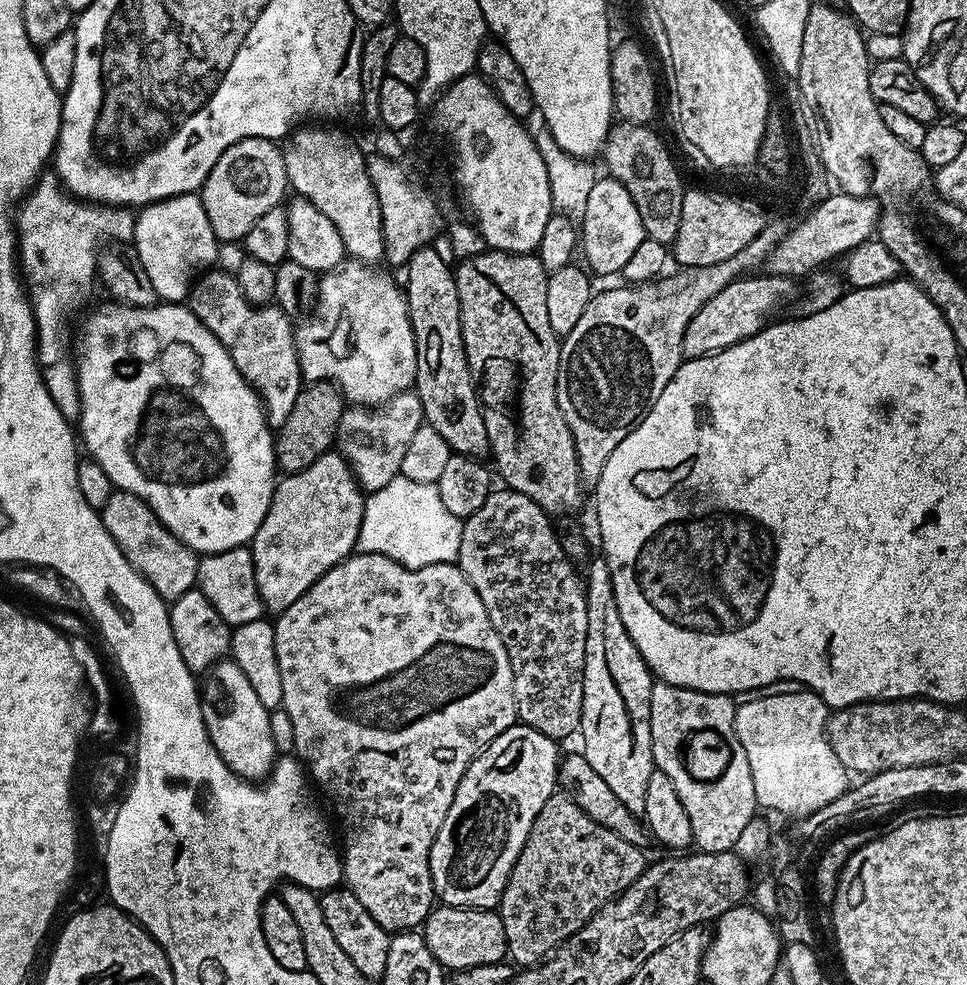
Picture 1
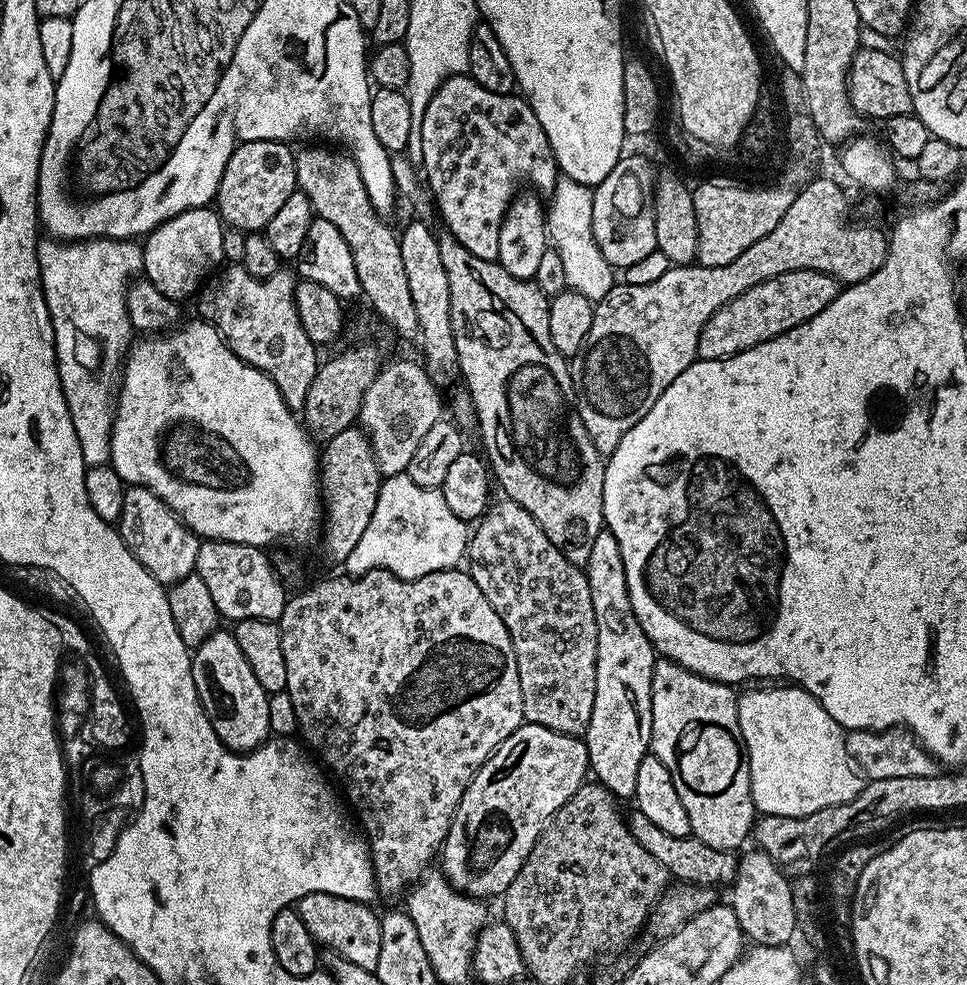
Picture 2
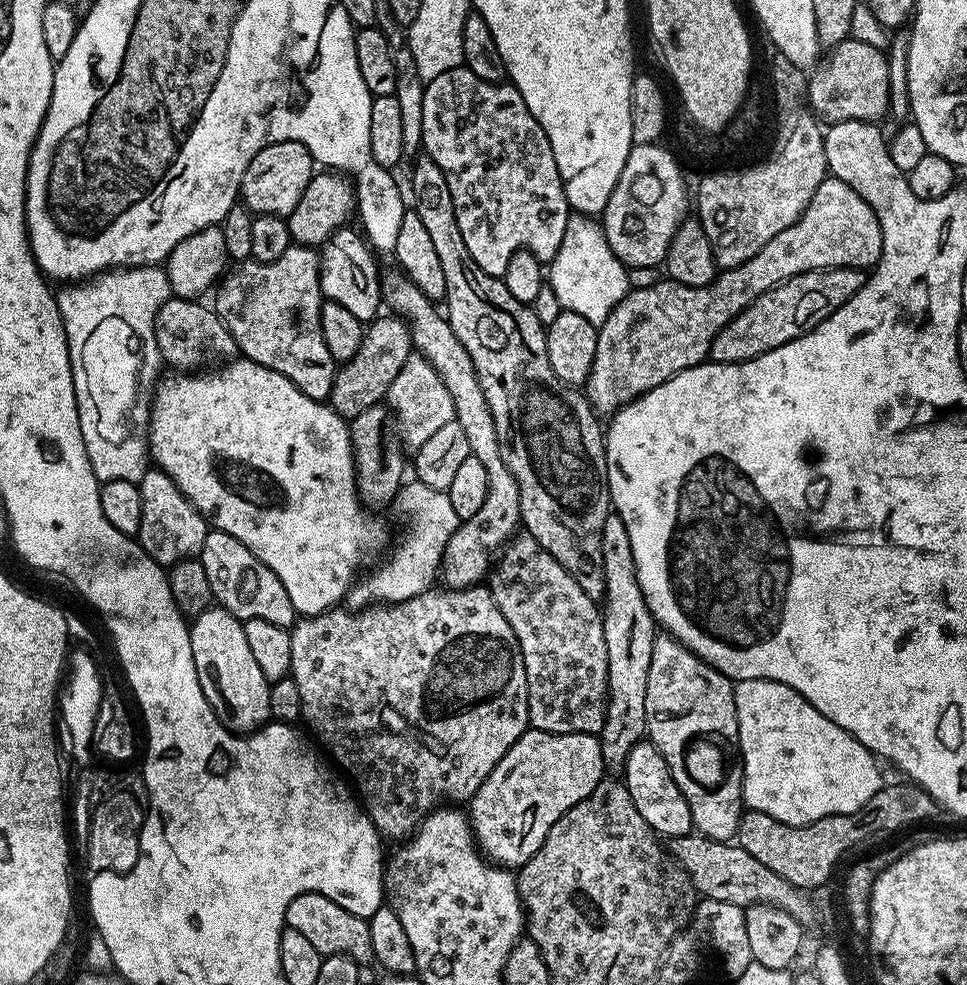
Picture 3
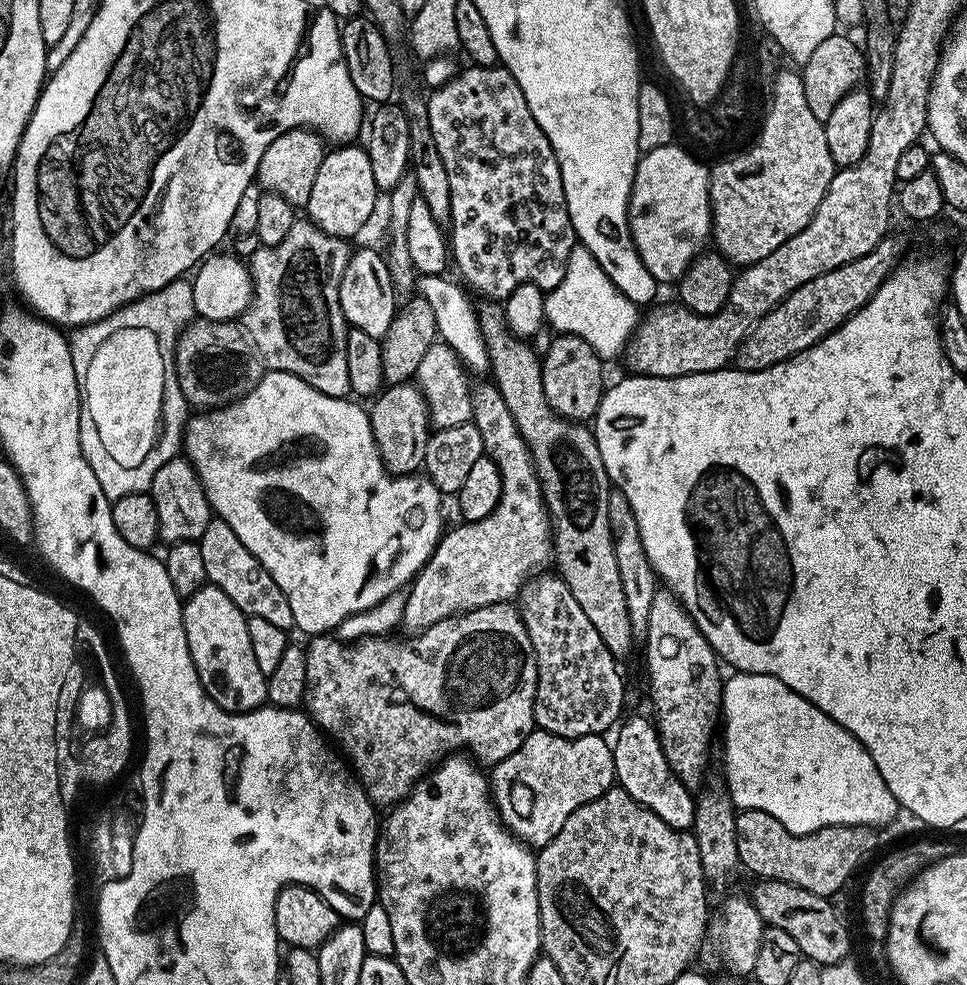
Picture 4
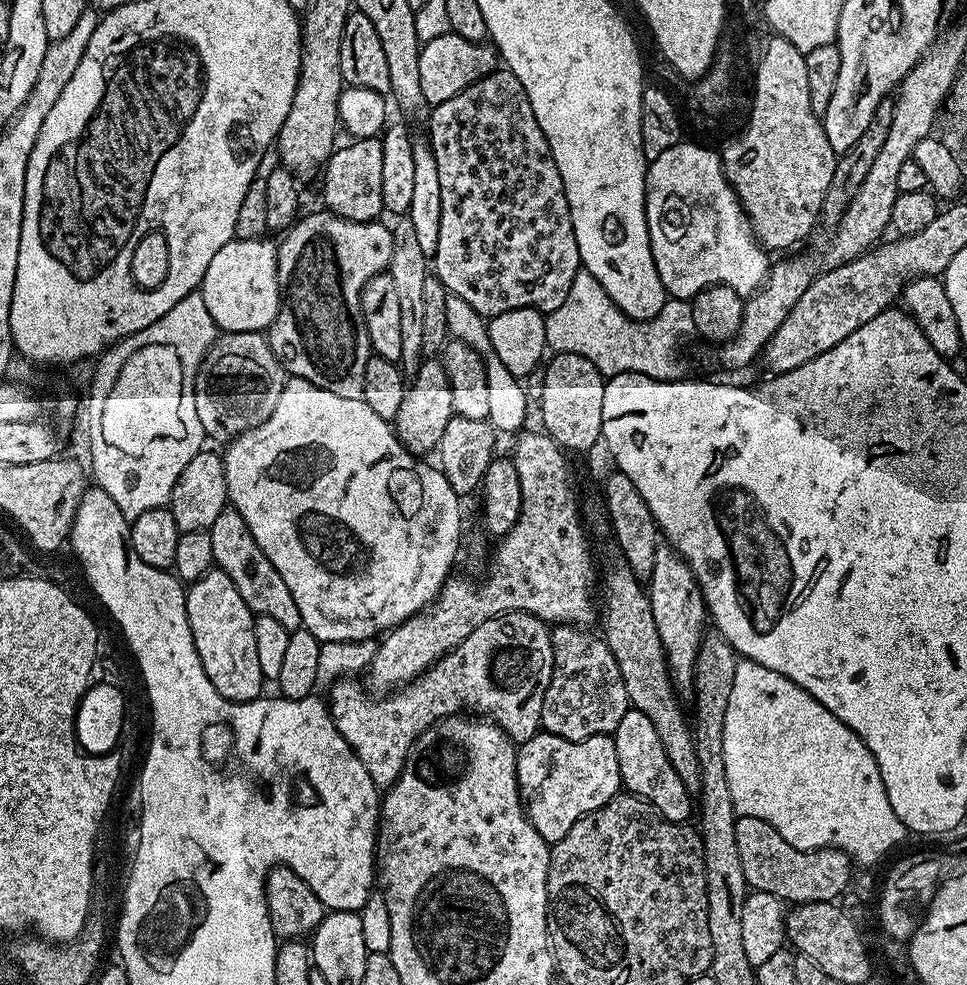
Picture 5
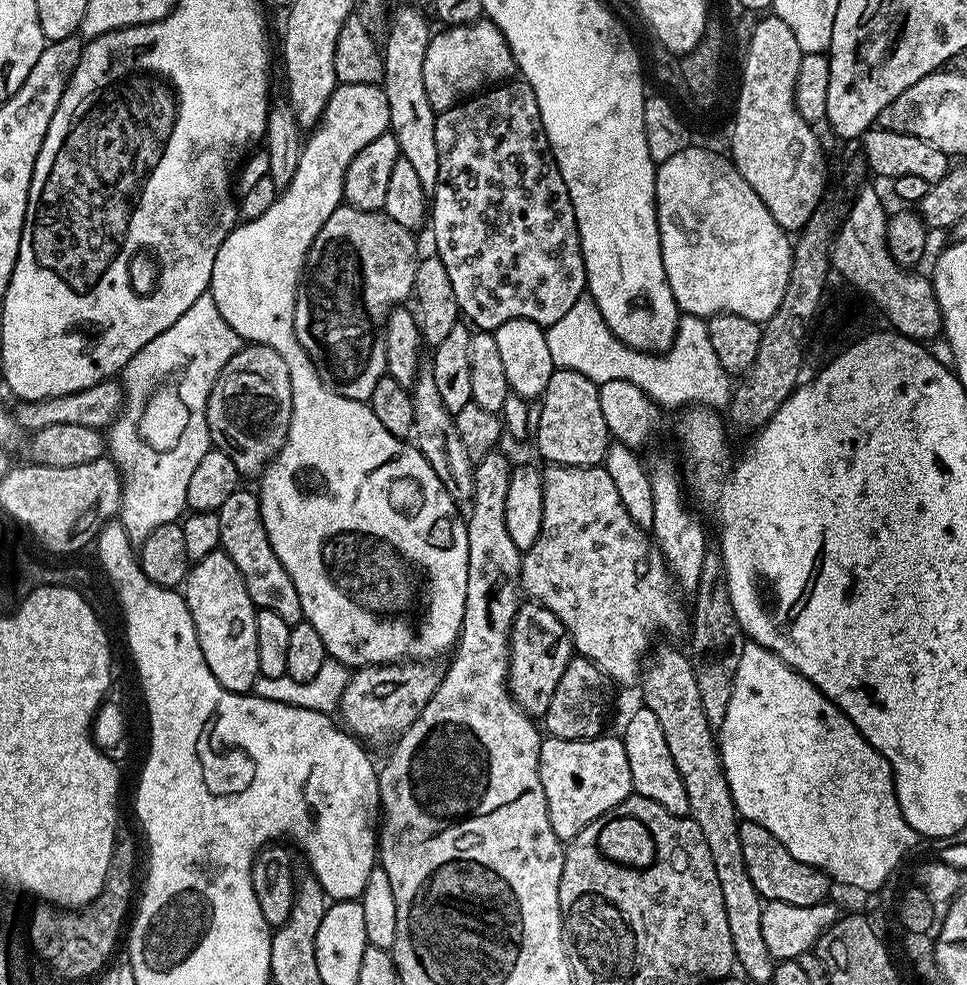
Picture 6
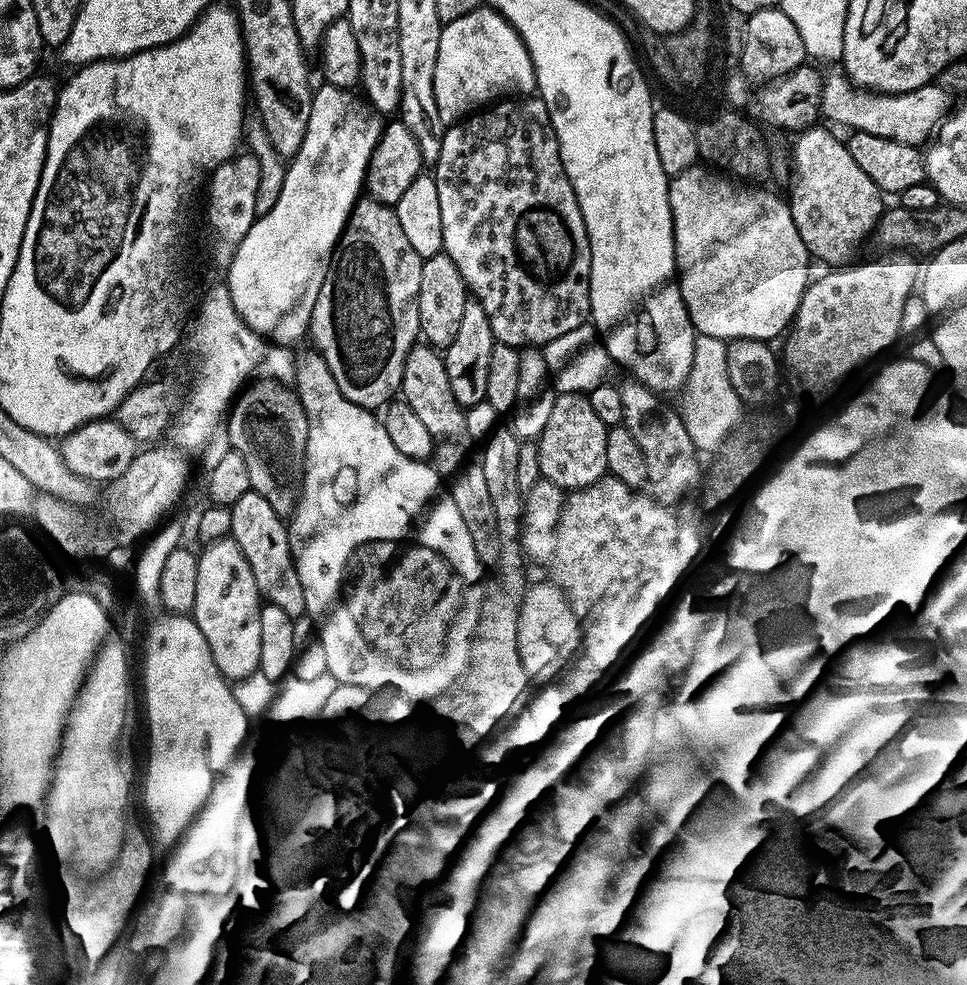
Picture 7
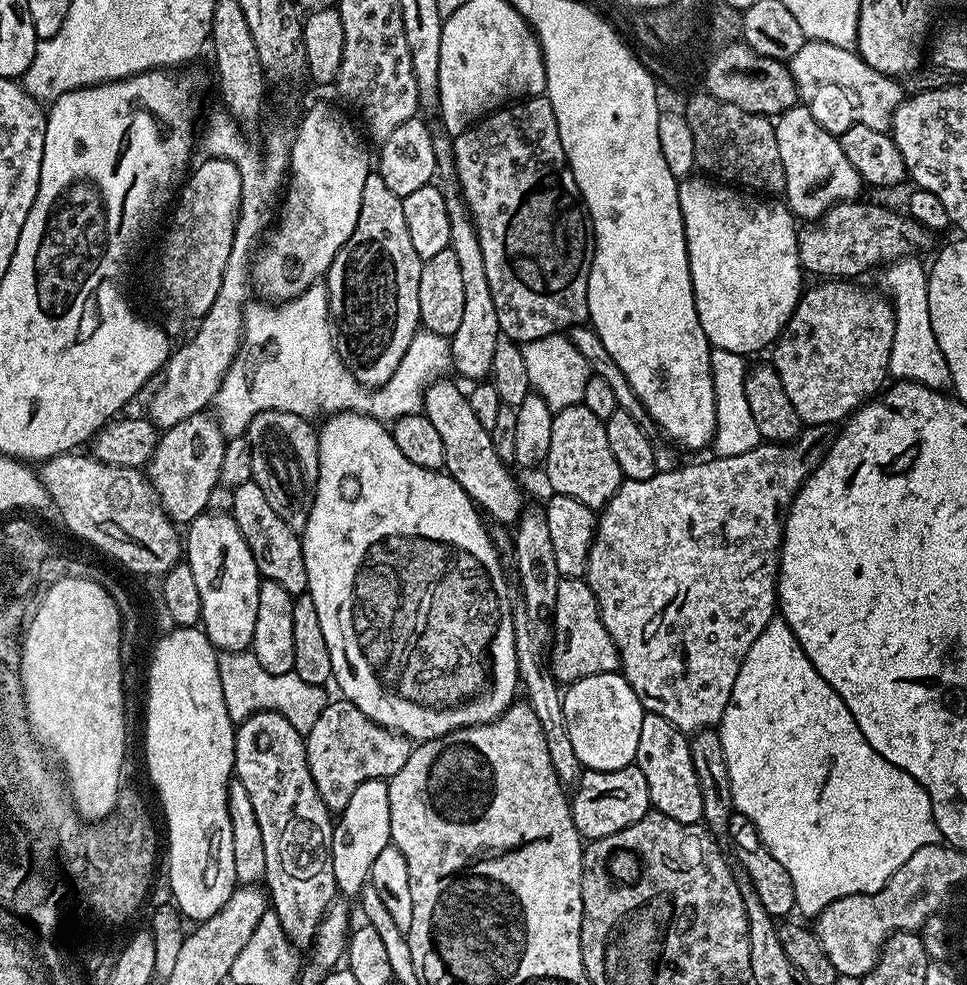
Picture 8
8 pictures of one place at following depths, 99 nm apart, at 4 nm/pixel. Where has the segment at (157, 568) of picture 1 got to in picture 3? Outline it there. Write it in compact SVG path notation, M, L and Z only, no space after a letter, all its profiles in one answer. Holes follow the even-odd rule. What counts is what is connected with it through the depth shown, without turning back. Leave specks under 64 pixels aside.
M149 470L138 483L142 496L142 522L135 539L140 549L161 566L171 566L180 560L199 557L202 542L206 542L206 534L210 530L204 516L176 489L165 472Z

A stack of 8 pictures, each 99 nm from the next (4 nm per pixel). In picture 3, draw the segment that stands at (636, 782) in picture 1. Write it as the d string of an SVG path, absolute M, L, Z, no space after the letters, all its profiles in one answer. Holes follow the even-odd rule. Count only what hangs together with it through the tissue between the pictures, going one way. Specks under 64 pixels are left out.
M610 514L600 533L602 574L606 574L602 615L608 659L608 709L598 739L605 765L623 766L633 746L641 743L646 736L646 677L650 675L650 654L654 654L658 625L646 606L642 586L638 584L634 550L630 548L626 522L622 522L620 516Z

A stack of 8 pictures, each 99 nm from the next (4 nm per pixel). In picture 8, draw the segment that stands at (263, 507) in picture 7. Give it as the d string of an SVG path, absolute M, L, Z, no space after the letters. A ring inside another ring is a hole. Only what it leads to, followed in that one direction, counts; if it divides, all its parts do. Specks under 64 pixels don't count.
M250 479L244 484L235 485L232 493L234 494L234 506L230 514L236 520L238 530L242 530L242 538L246 538L246 546L250 546L250 554L254 554L254 562L258 566L261 577L278 582L293 598L305 595L308 591L306 558L302 554L301 537L298 535L297 529L286 526L286 522L282 522L282 518L278 518L278 514L274 514L266 494L262 494L262 486L258 486L255 480Z

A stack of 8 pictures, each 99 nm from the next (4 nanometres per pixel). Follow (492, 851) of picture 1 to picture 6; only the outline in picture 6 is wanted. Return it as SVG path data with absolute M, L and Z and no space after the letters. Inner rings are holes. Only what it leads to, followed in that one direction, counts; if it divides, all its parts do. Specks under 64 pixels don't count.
M601 734L595 740L563 740L548 736L540 741L540 781L546 794L550 826L561 842L571 842L590 822L633 795L630 762L619 735Z

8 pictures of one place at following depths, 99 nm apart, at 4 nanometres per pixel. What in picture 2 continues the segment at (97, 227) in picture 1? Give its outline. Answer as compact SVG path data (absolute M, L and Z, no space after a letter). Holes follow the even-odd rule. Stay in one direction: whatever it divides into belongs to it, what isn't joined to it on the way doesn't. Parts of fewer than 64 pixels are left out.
M135 239L45 241L38 247L38 266L54 326L60 385L85 465L107 464L112 455L112 417L122 387L122 365L134 340L126 304L131 277L124 267L131 260L143 261L144 250ZM108 260L116 260L120 268Z

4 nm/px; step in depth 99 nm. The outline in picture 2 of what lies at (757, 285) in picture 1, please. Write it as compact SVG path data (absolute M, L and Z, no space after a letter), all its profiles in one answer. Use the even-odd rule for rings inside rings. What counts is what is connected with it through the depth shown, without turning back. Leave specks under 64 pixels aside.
M809 268L778 274L778 278L758 282L758 286L750 286L746 294L738 294L723 304L710 322L702 326L702 334L698 334L697 357L702 360L725 360L770 338L778 338L778 334L786 334L786 330L802 326L802 322L814 318L814 314L822 314L822 310L834 302L837 291L838 282L833 276Z

